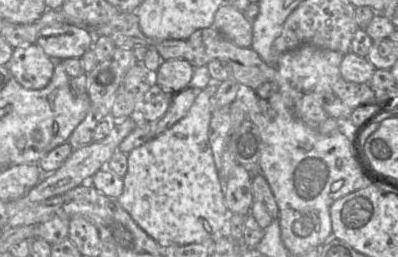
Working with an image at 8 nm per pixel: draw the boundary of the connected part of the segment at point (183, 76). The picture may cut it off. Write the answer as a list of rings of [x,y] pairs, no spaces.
[[[184,59],[162,60],[156,73],[156,84],[175,94],[189,87],[194,67]]]

